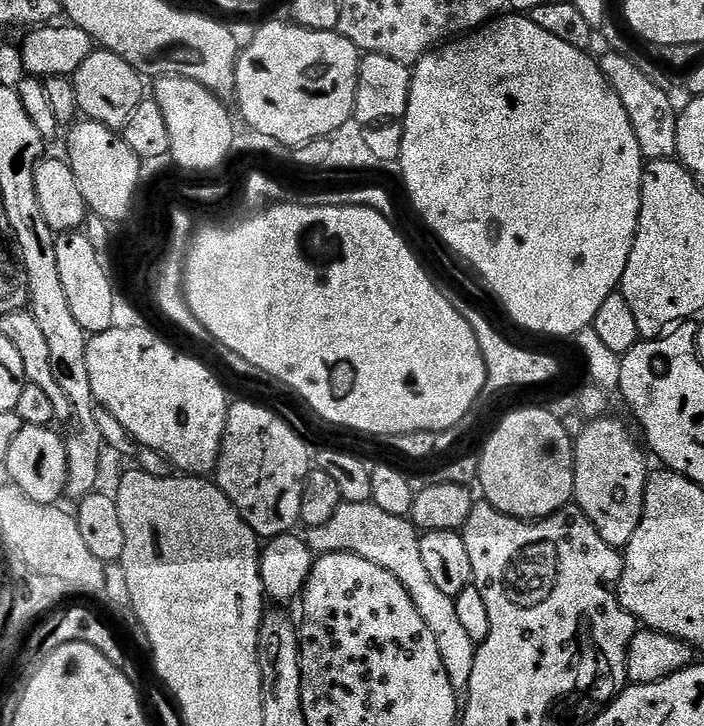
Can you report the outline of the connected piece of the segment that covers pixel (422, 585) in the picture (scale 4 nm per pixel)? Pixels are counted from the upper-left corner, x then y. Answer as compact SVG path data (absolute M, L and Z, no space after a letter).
M371 502L366 504L343 503L334 514L334 518L330 518L330 522L322 526L314 526L306 532L308 546L313 553L349 552L356 554L366 558L366 562L374 562L382 566L382 570L388 570L390 574L394 574L394 578L398 578L398 582L402 582L402 586L406 586L406 594L410 594L414 606L418 606L418 614L422 614L422 622L430 626L430 634L434 634L434 642L438 642L438 654L442 654L442 666L446 666L446 678L450 678L450 686L454 686L457 694L464 694L470 686L470 674L474 670L474 658L478 645L472 641L470 634L466 634L454 597L450 594L442 594L442 590L438 590L438 586L434 586L433 580L430 579L430 574L422 563L420 538L421 533L411 519L386 514L386 510L382 510L377 504Z

